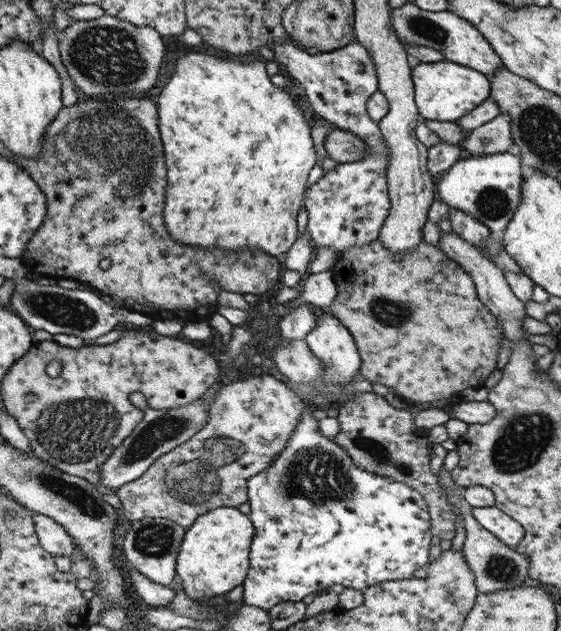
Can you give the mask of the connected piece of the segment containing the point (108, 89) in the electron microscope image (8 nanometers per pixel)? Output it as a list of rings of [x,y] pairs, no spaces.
[[[103,15],[87,22],[75,21],[64,28],[58,40],[59,58],[65,72],[73,81],[74,88],[85,99],[89,96],[127,97],[144,95],[157,78],[163,58],[164,46],[160,34],[150,26],[133,26],[116,17]]]

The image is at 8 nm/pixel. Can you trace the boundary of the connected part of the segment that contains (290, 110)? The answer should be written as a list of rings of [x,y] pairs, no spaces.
[[[193,52],[176,59],[175,69],[169,80],[161,88],[157,96],[157,128],[163,144],[165,156],[165,170],[167,170],[167,186],[163,199],[162,217],[167,234],[175,242],[182,242],[188,246],[198,246],[199,249],[219,249],[221,251],[235,251],[235,249],[257,249],[271,257],[281,259],[289,247],[295,242],[297,229],[295,217],[302,206],[305,180],[309,170],[315,163],[310,127],[301,110],[282,88],[275,86],[265,73],[264,63],[260,61],[240,62],[233,59],[219,59],[205,54]]]

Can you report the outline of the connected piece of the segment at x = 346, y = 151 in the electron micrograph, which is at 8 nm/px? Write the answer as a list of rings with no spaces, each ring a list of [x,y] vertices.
[[[334,128],[323,139],[323,148],[328,158],[336,163],[358,161],[364,155],[364,142],[350,132]]]

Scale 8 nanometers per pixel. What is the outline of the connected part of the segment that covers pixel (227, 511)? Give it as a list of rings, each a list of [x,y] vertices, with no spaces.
[[[217,507],[199,516],[184,532],[176,556],[176,577],[180,580],[181,592],[193,602],[202,603],[205,598],[224,594],[242,584],[248,571],[248,552],[254,528],[247,515],[235,507]]]

